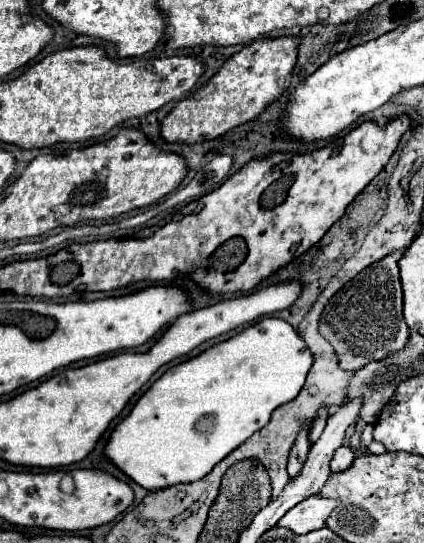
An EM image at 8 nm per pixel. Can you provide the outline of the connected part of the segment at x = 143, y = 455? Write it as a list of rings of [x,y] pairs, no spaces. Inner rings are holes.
[[[263,318],[237,336],[201,352],[199,356],[171,366],[161,378],[153,382],[153,386],[135,402],[131,412],[113,428],[103,454],[145,490],[161,490],[175,484],[191,484],[195,480],[201,480],[229,452],[233,452],[249,436],[261,430],[269,422],[269,416],[277,406],[291,402],[299,394],[311,364],[313,354],[309,346],[289,322],[281,318]],[[201,416],[211,416],[213,428],[209,432],[195,430],[195,422]]]

